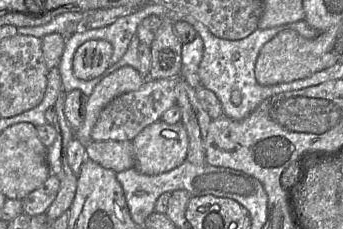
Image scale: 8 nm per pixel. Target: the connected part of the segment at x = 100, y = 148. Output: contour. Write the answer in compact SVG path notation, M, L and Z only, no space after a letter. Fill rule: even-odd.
M91 141L86 145L86 157L115 172L128 170L135 164L131 141Z

